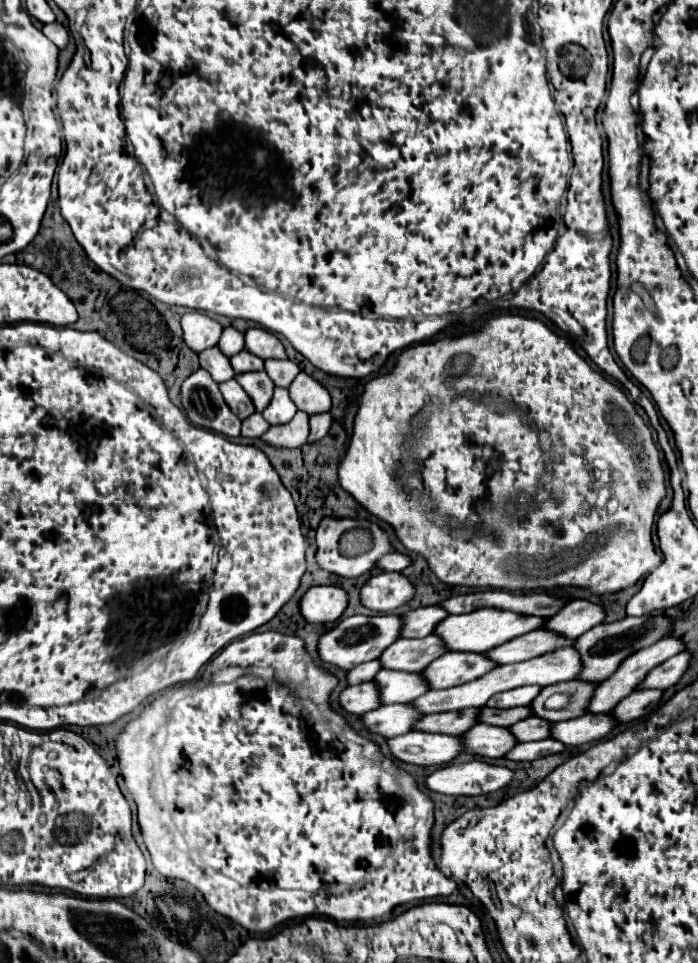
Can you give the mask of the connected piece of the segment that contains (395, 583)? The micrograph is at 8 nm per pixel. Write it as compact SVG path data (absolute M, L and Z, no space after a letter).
M383 572L371 576L361 588L363 606L375 612L393 612L415 598L417 586L401 572Z

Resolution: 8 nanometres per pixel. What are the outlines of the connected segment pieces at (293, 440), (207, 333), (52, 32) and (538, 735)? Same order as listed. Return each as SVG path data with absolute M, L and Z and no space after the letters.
M299 410L291 422L281 426L271 426L261 438L273 446L283 446L283 448L303 446L309 438L309 414Z
M201 312L185 314L181 318L181 326L183 326L183 336L187 346L195 352L203 352L207 348L217 346L223 332L223 326L217 320Z
M59 22L45 24L45 26L43 26L43 34L45 34L51 42L55 42L57 48L65 48L65 46L67 46L69 36L67 36L67 30L65 30Z
M531 716L531 718L527 718L527 720L521 720L521 722L513 724L509 730L515 734L515 738L517 738L519 742L531 742L531 740L545 740L545 738L551 738L551 736L549 736L551 728L553 728L553 724L549 724L549 720L541 720L539 716Z

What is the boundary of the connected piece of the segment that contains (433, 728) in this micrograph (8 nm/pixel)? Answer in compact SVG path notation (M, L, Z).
M463 708L461 712L443 712L443 714L427 714L417 722L417 730L423 732L441 732L441 734L455 734L461 736L477 722L477 714L481 708Z

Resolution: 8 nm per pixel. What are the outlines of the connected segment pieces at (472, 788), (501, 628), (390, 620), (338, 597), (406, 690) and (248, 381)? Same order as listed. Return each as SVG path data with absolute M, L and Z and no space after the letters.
M481 760L445 766L427 778L433 792L453 796L479 796L505 788L513 780L513 770L505 766L487 764Z
M481 608L477 612L471 614L459 614L459 616L449 616L447 620L443 620L435 634L441 636L445 640L445 646L449 650L457 650L457 652L487 652L489 648L497 648L501 644L507 644L509 640L513 640L515 636L521 636L525 632L533 632L533 630L541 630L545 626L547 618L539 618L539 616L521 616L517 612L505 612L503 608Z
M383 614L383 616L351 616L341 620L339 626L335 626L331 632L321 636L319 640L319 656L323 662L335 664L343 670L351 670L357 664L377 660L389 644L397 642L401 638L401 628L403 628L403 618L395 614Z
M313 586L301 598L301 614L307 622L335 622L349 606L349 594L339 586Z
M381 670L375 676L375 682L381 690L381 702L383 704L395 704L395 702L413 702L425 692L429 692L429 686L425 684L425 678L421 674L409 674L409 672L397 672L397 670Z
M241 372L235 376L235 380L243 386L243 390L251 396L257 412L265 410L265 404L269 404L271 396L273 396L273 380L269 380L267 372Z

